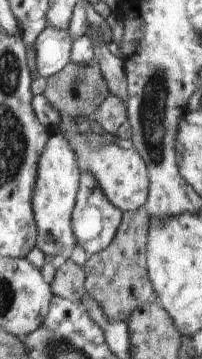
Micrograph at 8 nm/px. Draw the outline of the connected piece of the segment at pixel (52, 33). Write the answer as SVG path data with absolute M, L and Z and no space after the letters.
M46 27L37 36L36 70L42 78L60 72L70 62L73 39L66 30Z

